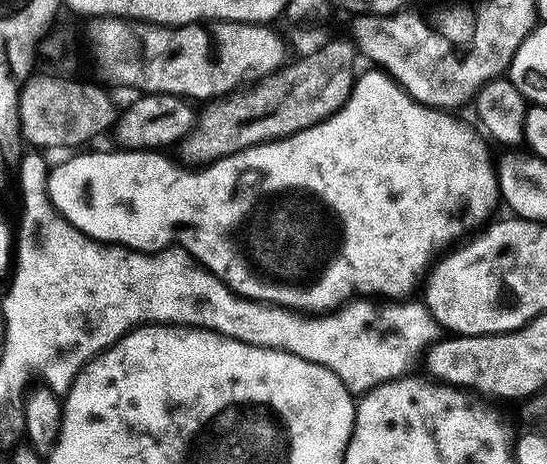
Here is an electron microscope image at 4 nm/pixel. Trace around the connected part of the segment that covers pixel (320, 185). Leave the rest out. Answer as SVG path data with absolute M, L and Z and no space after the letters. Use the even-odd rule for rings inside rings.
M370 67L370 70L368 70L367 73L359 72L354 82L354 89L350 92L350 98L342 104L342 108L337 109L334 114L327 117L326 120L321 121L319 125L313 125L307 129L302 129L299 133L291 135L291 137L281 137L279 141L268 141L264 145L253 145L244 151L233 153L227 157L222 157L219 161L212 161L203 164L201 167L187 167L185 164L182 164L183 166L177 165L172 158L165 157L165 152L155 151L152 149L127 149L125 147L118 147L115 148L115 150L115 153L82 153L86 151L78 151L75 152L78 153L75 157L70 157L67 161L60 162L55 169L53 166L53 168L49 170L46 179L46 192L50 194L50 202L54 204L54 208L61 213L62 218L64 218L65 221L68 221L71 225L76 226L81 233L88 235L93 239L93 241L103 242L107 246L122 246L130 251L147 251L150 253L155 251L166 251L173 246L170 244L175 241L175 243L178 244L175 246L177 246L179 250L189 253L190 256L194 258L195 262L201 265L202 268L207 269L210 273L214 273L221 279L221 281L225 281L226 286L232 290L233 293L238 293L241 297L248 297L251 301L264 301L271 305L277 305L279 307L285 307L295 311L334 311L341 306L338 305L341 301L348 300L353 293L366 293L362 295L374 295L370 293L379 293L379 295L382 296L382 299L402 299L407 295L413 294L410 292L413 291L414 284L416 284L417 281L419 284L420 278L427 272L428 266L435 260L436 255L441 254L447 247L453 246L455 242L463 236L461 233L464 232L465 229L470 229L469 231L477 230L479 226L487 220L485 217L493 211L494 204L499 204L500 201L498 175L495 166L492 164L492 157L490 161L490 157L486 154L486 151L482 147L481 143L474 138L473 131L470 130L464 122L457 121L457 119L454 118L454 115L451 115L449 112L440 109L432 109L429 105L422 105L419 101L413 101L413 99L406 94L406 90L403 89L389 73L377 67Z

